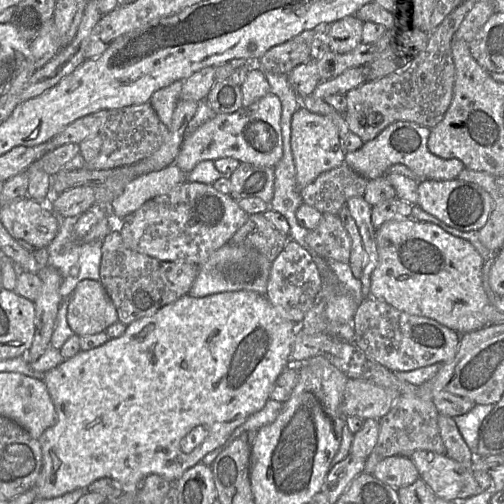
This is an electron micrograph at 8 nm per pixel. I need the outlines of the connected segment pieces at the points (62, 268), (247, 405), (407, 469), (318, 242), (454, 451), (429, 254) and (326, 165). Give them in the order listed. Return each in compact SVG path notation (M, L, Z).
M56 215L59 222L58 233L48 245L48 266L54 267L62 275L62 284L60 287L60 295L62 302L69 299L77 286L84 279L92 279L100 281L100 262L102 257L101 244L102 241L94 241L85 244L78 244L73 241L72 232L75 219L66 218Z
M229 291L204 297L186 294L160 308L154 315L133 321L127 325L127 329L121 336L109 339L96 348L80 350L73 357L45 372L44 382L54 404L57 418L56 422L38 439L42 448L42 468L32 487L36 491L37 498L59 497L75 489L87 487L93 481L104 477L118 481L121 484L122 493L136 493L149 474L158 474L173 484L187 469L201 462L206 454L222 446L232 432L250 415L265 406L277 378L290 365L297 328L298 324L290 320L265 295L254 291Z
M398 455L380 461L372 475L395 489L409 486L420 478L411 458Z
M322 213L319 224L309 230L306 243L324 259L349 263L351 237L338 214Z
M439 414L438 426L446 448L445 455L461 463L465 467L471 468L473 457L476 455L473 455L463 439L454 418Z
M395 217L376 231L378 264L371 276L370 294L408 314L436 320L458 332L469 333L492 324L493 308L482 285L484 260L467 240L455 237L439 226L412 217Z
M302 105L294 112L291 120L291 149L298 190L314 181L321 173L345 163L345 151L336 124L328 117L313 113Z

